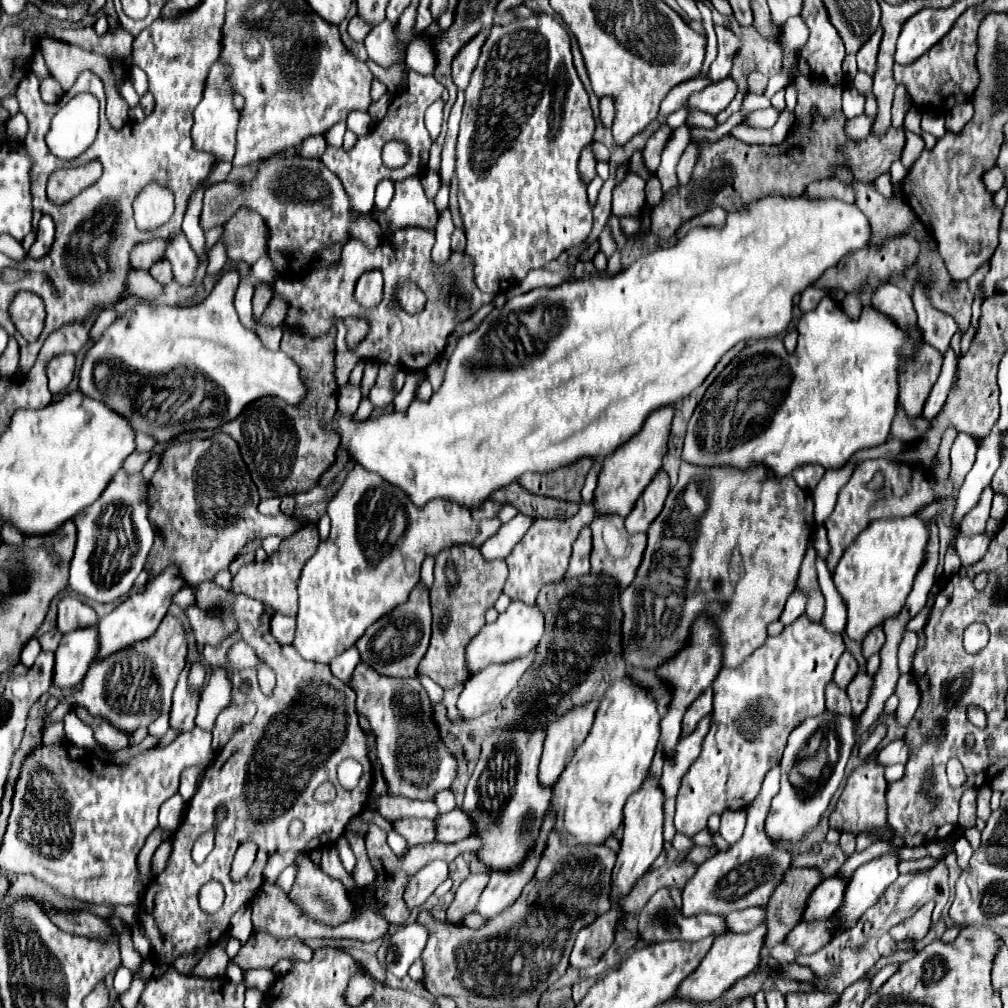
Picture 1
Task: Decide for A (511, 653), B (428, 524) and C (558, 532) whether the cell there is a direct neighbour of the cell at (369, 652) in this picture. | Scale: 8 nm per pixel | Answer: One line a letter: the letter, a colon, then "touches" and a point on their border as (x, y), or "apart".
A: apart
B: touches (387, 612)
C: apart

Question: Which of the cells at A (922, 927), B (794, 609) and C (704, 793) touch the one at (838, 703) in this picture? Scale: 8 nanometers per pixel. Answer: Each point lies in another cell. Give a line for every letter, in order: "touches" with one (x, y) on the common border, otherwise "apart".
A: apart
B: apart
C: touches (824, 693)

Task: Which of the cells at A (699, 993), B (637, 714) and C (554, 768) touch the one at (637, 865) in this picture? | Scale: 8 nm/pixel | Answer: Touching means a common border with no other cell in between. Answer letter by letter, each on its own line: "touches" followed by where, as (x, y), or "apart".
A: apart
B: touches (631, 794)
C: apart

